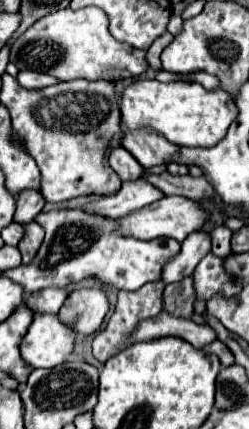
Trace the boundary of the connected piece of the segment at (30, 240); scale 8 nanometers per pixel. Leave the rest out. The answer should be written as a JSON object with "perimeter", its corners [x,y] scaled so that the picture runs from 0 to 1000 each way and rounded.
{"perimeter":[[[141,515],[108,520],[100,524],[100,552],[68,571],[84,594],[92,594],[92,613],[124,613],[133,608],[133,599],[149,594],[165,566],[173,566],[173,534]]]}

